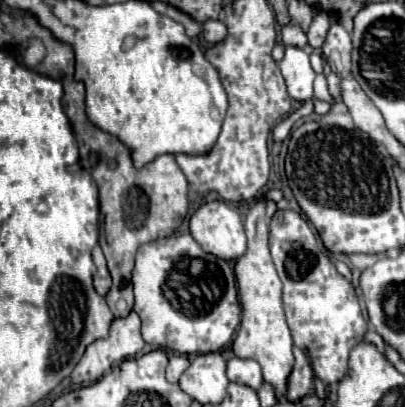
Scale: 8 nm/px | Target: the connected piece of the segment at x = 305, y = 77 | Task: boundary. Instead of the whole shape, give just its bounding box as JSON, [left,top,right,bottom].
[279,46,315,102]

